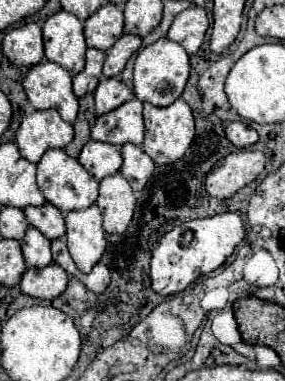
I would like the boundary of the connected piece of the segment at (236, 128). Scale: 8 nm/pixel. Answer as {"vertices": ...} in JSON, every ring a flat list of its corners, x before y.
{"vertices":[[231,121,231,123,227,123,227,125,225,125,225,135,227,135,227,139,229,139,235,147,239,147,239,149,251,147,251,145,257,143,257,139,259,139,257,131,251,129,251,127,247,127,243,121]]}

